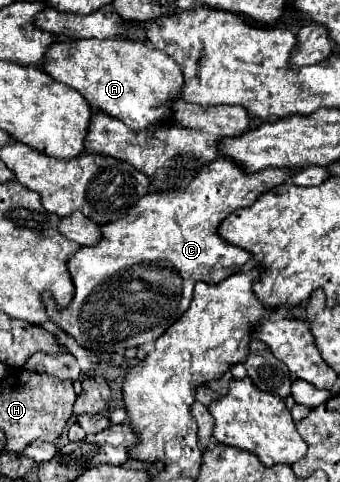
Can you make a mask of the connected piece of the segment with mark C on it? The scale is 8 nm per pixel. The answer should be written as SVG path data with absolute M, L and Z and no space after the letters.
M222 157L204 167L184 191L144 195L126 217L102 225L102 243L82 247L68 259L76 295L66 309L58 309L46 295L50 319L96 353L154 343L190 307L198 281L218 283L252 259L246 249L226 243L218 227L236 209L282 185L290 173L288 167L246 173L242 165Z

